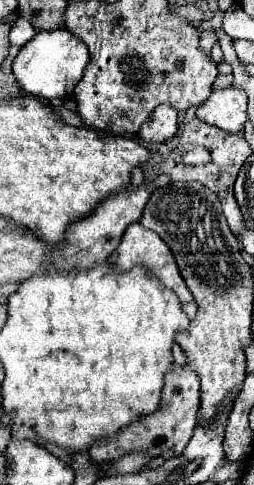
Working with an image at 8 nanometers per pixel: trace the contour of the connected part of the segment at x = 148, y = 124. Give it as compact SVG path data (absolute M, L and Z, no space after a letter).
M160 104L144 122L144 126L138 130L138 136L148 142L164 142L166 138L172 138L176 132L178 132L178 112L168 104Z

